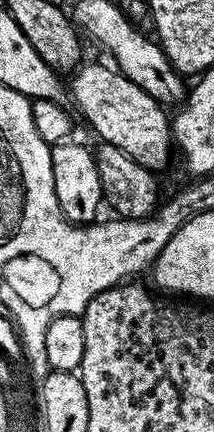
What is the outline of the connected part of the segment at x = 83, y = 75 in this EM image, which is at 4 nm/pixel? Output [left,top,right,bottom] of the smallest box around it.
[69,64,173,170]

